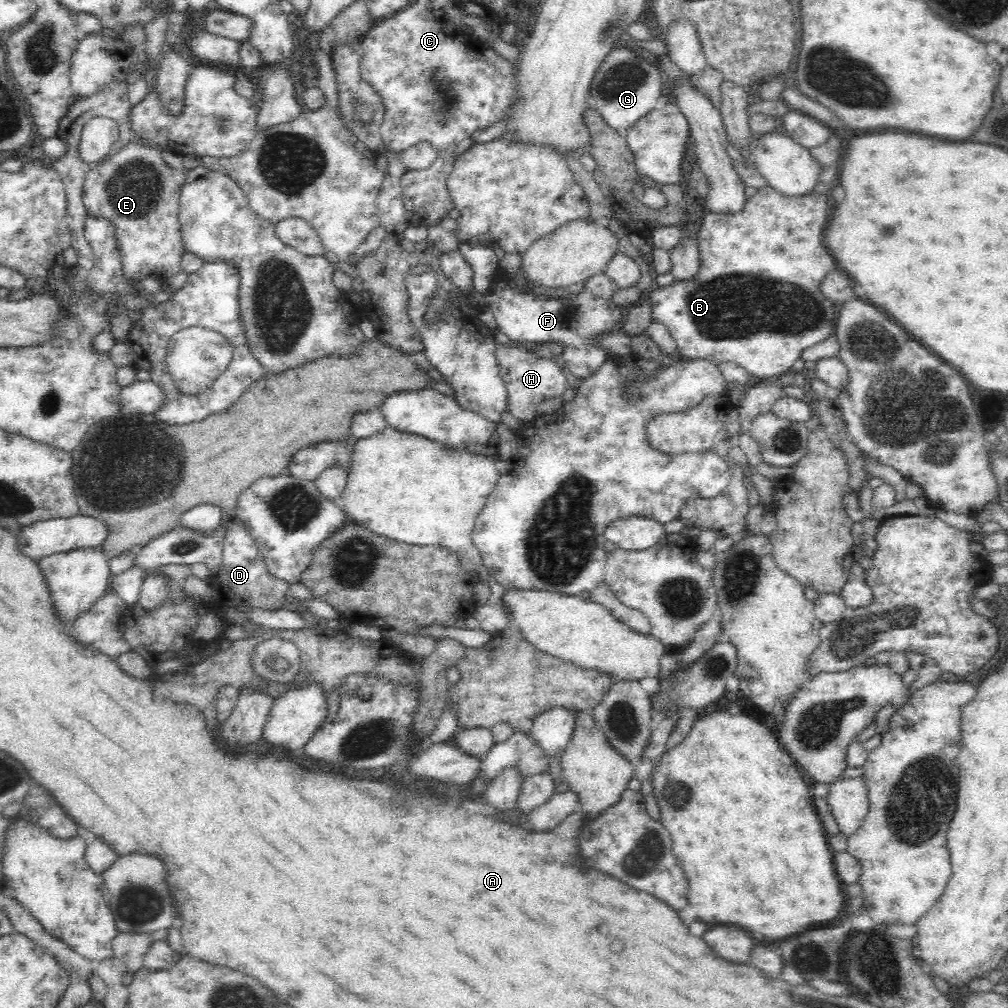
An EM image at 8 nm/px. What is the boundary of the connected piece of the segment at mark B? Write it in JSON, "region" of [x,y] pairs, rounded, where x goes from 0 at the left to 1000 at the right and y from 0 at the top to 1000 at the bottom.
{"region":[[[764,184],[751,188],[734,213],[700,213],[689,238],[695,259],[692,274],[664,284],[649,284],[644,289],[647,315],[663,325],[676,355],[730,359],[746,374],[761,377],[786,368],[786,361],[796,349],[826,333],[832,307],[815,290],[815,278],[829,266],[829,255],[817,238],[821,218],[823,202],[819,191],[782,195]]]}

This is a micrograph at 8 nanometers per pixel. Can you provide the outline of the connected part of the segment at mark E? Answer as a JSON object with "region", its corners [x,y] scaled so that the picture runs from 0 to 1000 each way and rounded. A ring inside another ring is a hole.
{"region":[[[137,140],[127,142],[112,154],[107,153],[93,163],[86,171],[82,185],[81,199],[89,214],[103,214],[113,222],[117,247],[121,252],[124,274],[131,276],[137,283],[144,275],[150,274],[157,279],[179,270],[179,260],[183,253],[181,224],[178,218],[178,195],[185,177],[185,170],[169,166],[161,158],[162,150],[157,145]]]}

